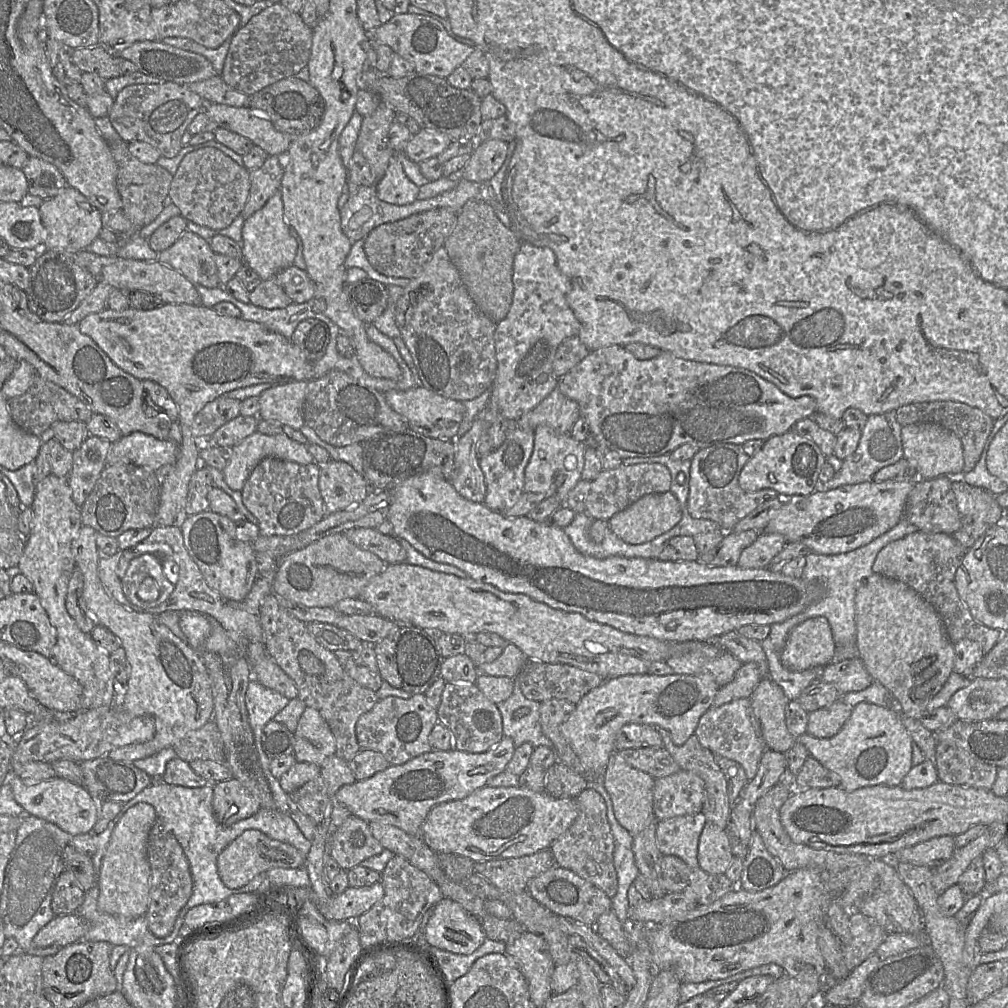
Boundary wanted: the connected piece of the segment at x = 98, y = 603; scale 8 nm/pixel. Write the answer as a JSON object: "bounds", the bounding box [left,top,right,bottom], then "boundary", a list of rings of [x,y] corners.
{"bounds":[71,525,212,762],"boundary":[[[83,525],[72,542],[71,550],[75,568],[83,575],[83,599],[88,611],[97,624],[109,629],[120,640],[130,664],[122,709],[133,716],[149,716],[155,723],[155,734],[149,741],[116,748],[106,755],[113,760],[134,762],[172,747],[188,733],[212,720],[212,678],[201,655],[160,623],[157,616],[132,611],[105,590],[98,577],[101,554],[96,545],[96,534],[93,528]]]}

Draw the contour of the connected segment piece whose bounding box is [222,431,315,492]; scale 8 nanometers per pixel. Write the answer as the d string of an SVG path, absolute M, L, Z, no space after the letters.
M255 431L227 451L227 465L222 471L226 484L232 490L241 492L251 471L266 457L303 465L315 461L307 445L290 439L284 433L265 435Z

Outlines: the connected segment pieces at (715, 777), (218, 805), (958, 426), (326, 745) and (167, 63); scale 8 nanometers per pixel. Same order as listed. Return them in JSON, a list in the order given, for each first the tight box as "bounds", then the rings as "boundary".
[{"bounds":[654,726,732,829],"boundary":[[[659,726],[654,727],[660,734],[664,747],[669,751],[679,767],[683,770],[691,771],[703,779],[705,784],[705,798],[702,812],[704,813],[707,822],[726,829],[731,814],[732,804],[728,798],[727,780],[717,763],[714,753],[701,745],[695,733],[692,734],[683,745],[678,746],[673,743],[668,730]]]},{"bounds":[213,777,261,826],"boundary":[[[234,777],[213,786],[213,812],[223,826],[249,818],[261,809],[250,792]]]},{"bounds":[895,401,994,472],"boundary":[[[956,401],[916,402],[900,406],[895,410],[896,419],[901,426],[933,422],[944,426],[955,433],[962,442],[964,472],[972,470],[980,459],[994,421],[990,415],[976,407]]]},{"bounds":[293,708,335,766],"boundary":[[[305,708],[293,734],[293,756],[296,761],[321,766],[328,757],[335,755],[335,738],[327,722],[316,709]]]},{"bounds":[113,40,218,85],"boundary":[[[162,40],[140,41],[113,51],[133,62],[138,71],[162,80],[187,85],[218,75],[212,63],[203,55],[165,44]]]}]

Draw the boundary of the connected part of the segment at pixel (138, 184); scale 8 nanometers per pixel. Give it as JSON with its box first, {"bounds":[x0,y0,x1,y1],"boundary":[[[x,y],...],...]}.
{"bounds":[108,139,173,230],"boundary":[[[120,139],[108,143],[117,166],[116,187],[121,198],[121,211],[138,230],[148,225],[164,209],[163,201],[169,193],[173,175],[158,164],[145,164],[133,156],[129,143]]]}

